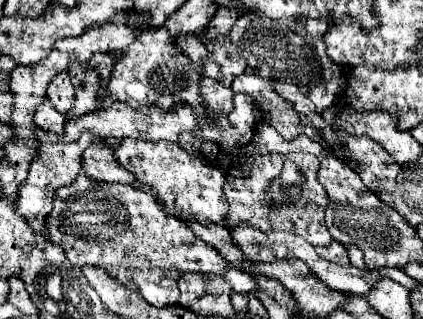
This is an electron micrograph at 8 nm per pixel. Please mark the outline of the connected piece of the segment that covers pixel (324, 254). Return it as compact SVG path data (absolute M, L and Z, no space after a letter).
M331 241L329 247L317 247L315 251L317 251L317 255L319 255L321 259L339 263L339 265L343 265L343 267L351 263L351 261L349 261L349 253L347 253L347 249L345 249L341 243L337 243L337 241Z

